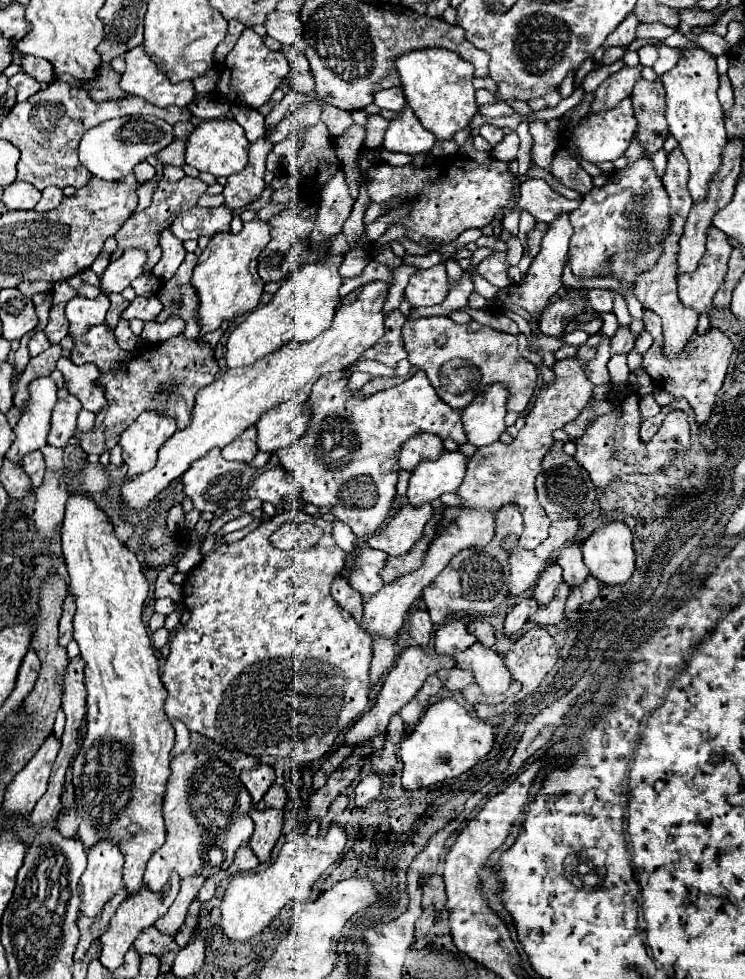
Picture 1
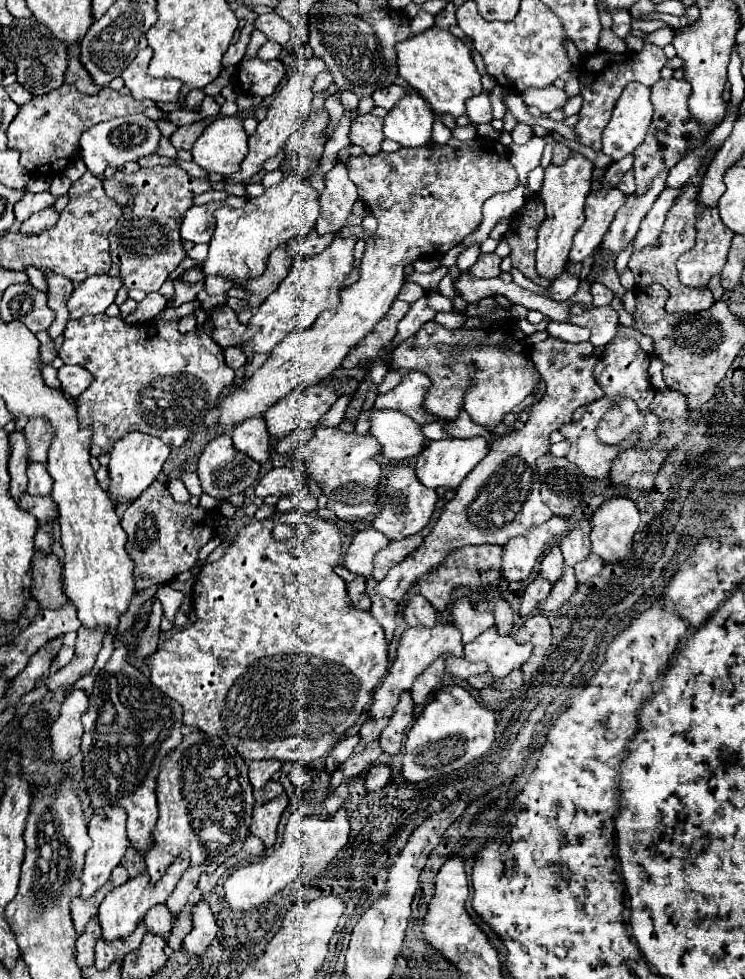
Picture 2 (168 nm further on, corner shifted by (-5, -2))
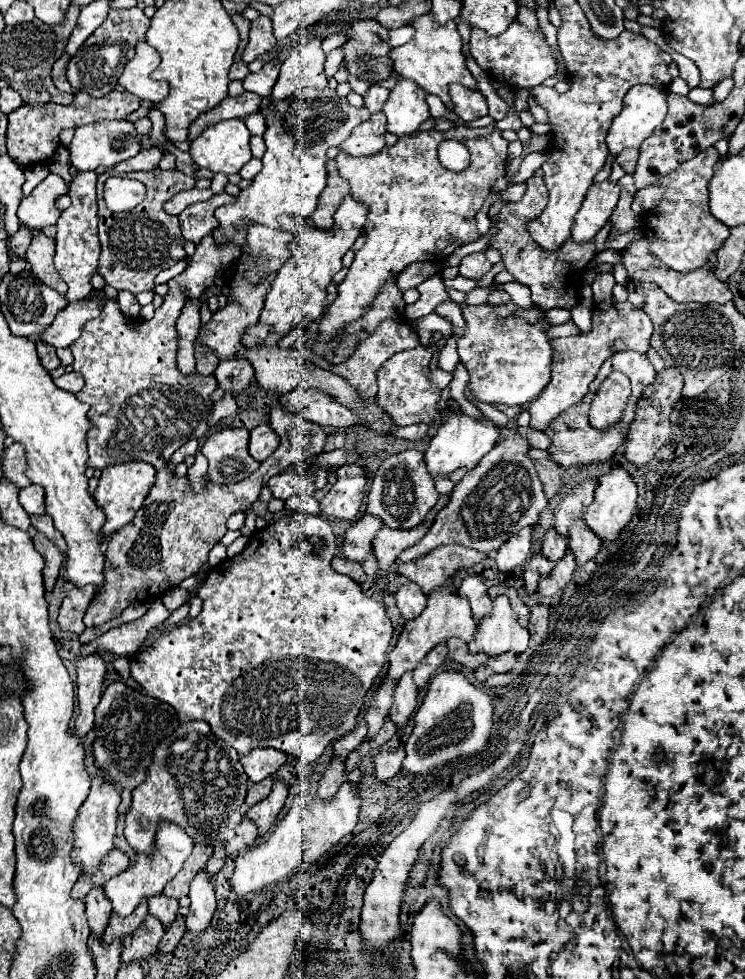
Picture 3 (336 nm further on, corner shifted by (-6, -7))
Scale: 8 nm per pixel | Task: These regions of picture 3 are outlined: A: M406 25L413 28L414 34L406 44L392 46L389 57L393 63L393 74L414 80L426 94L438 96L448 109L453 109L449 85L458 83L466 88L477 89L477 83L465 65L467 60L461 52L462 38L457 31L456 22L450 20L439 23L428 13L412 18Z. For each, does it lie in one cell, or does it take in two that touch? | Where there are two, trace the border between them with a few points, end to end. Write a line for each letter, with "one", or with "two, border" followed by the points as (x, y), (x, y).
A: one

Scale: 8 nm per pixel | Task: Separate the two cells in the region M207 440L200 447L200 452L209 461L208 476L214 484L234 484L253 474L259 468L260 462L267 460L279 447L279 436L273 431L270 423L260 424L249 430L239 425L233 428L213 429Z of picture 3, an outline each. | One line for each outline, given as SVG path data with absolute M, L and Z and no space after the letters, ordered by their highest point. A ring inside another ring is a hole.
M270 423L257 425L250 430L248 450L257 462L267 460L279 444L279 436L273 431Z
M239 425L233 428L213 429L207 440L200 447L200 452L207 457L209 461L208 476L214 484L234 484L247 476L253 474L259 468L260 462L253 459L249 454L248 444L250 440L250 430Z

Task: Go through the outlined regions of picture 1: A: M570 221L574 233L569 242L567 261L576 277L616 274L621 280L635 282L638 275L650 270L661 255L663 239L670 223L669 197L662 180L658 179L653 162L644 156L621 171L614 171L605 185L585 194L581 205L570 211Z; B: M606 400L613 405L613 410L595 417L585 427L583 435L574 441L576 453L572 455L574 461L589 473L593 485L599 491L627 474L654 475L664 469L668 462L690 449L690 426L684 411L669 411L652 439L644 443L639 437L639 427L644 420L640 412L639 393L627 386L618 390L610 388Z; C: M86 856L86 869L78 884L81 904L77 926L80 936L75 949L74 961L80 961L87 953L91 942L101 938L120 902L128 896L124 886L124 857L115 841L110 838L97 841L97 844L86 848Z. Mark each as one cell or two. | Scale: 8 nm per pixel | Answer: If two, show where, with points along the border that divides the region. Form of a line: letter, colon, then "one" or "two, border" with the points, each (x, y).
A: one
B: one
C: two, border (123, 885), (107, 901), (97, 915), (92, 917), (80, 914)

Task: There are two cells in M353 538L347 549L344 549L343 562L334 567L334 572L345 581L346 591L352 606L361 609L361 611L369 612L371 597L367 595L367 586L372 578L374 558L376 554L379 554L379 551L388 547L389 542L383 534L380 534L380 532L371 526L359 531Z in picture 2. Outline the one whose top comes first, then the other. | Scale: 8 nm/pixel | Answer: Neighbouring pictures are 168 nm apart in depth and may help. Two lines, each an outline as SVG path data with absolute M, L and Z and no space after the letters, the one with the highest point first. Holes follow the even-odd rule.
M371 526L359 531L353 538L347 549L344 549L342 564L352 574L360 575L370 582L374 558L379 551L388 547L388 539Z
M342 563L334 567L334 572L345 581L346 591L352 606L361 609L361 611L369 612L371 607L371 597L367 595L369 581L361 578L360 575L352 574Z

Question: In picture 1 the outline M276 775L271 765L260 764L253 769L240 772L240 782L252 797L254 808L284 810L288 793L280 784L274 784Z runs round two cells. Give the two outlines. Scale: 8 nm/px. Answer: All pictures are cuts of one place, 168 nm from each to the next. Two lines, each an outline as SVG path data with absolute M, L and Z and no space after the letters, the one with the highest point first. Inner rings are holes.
M260 764L253 769L240 772L240 782L252 797L252 804L258 804L267 793L267 790L274 785L276 775L271 765Z
M280 784L271 785L263 799L253 807L259 810L264 809L281 809L284 810L288 801L288 793Z

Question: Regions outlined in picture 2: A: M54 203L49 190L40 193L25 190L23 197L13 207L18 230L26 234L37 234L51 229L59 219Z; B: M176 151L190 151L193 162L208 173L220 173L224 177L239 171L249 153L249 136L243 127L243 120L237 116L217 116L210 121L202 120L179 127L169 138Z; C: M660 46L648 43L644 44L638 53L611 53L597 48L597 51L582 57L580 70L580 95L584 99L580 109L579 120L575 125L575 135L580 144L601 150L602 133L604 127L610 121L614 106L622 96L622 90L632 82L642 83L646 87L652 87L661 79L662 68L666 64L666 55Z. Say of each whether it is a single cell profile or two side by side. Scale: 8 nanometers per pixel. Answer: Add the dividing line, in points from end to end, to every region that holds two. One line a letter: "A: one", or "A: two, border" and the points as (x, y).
A: two, border (53, 204), (34, 212), (17, 225)
B: two, border (208, 121), (191, 146), (191, 151)
C: one

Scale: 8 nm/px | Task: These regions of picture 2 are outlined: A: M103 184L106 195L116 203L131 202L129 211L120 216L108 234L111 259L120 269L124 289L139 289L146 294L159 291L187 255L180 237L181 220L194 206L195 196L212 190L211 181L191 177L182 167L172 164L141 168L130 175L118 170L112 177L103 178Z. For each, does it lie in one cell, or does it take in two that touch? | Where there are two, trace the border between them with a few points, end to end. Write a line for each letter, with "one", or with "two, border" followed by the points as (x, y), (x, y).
A: one

